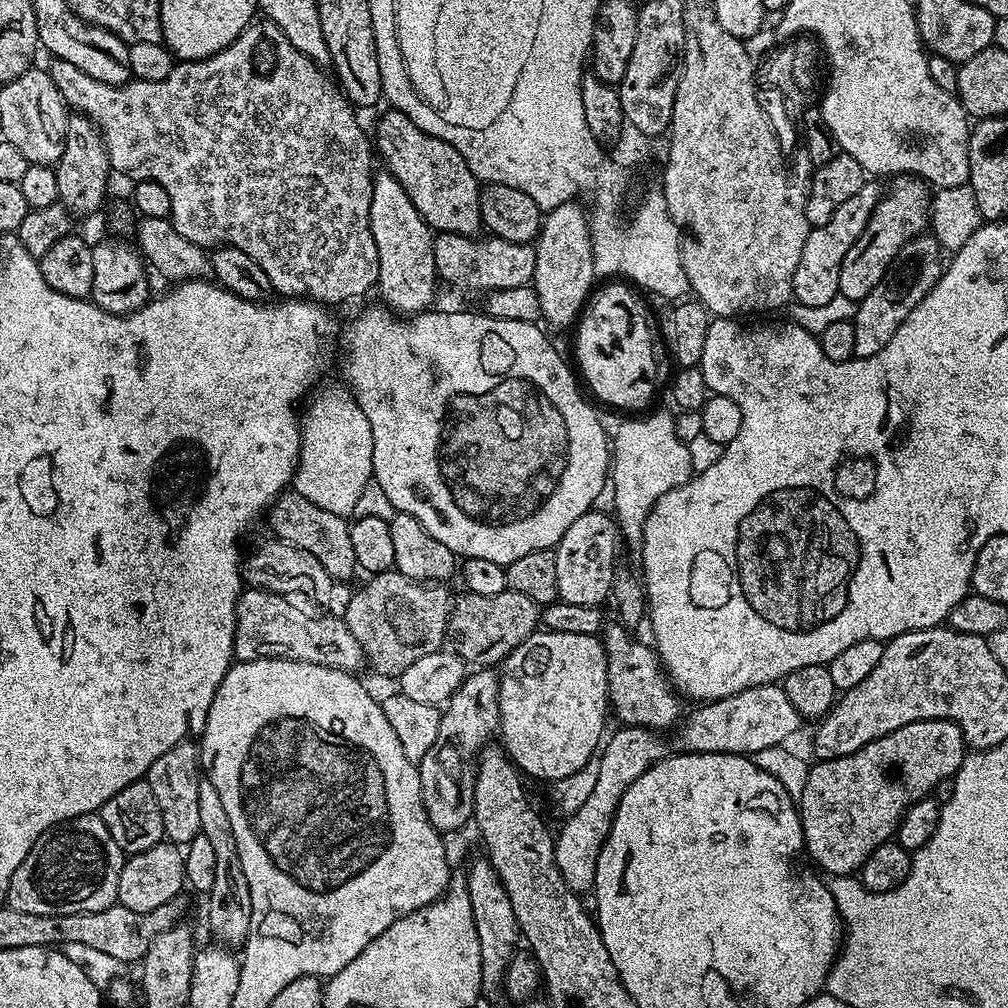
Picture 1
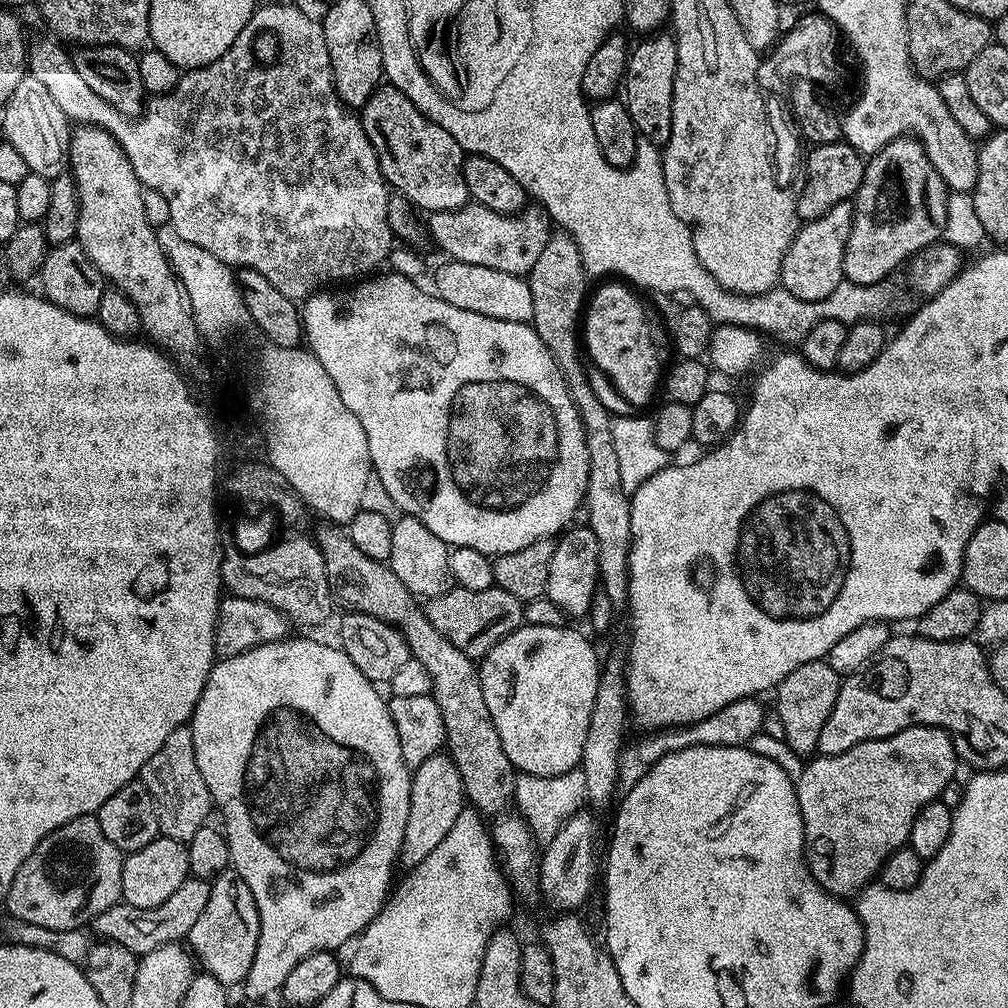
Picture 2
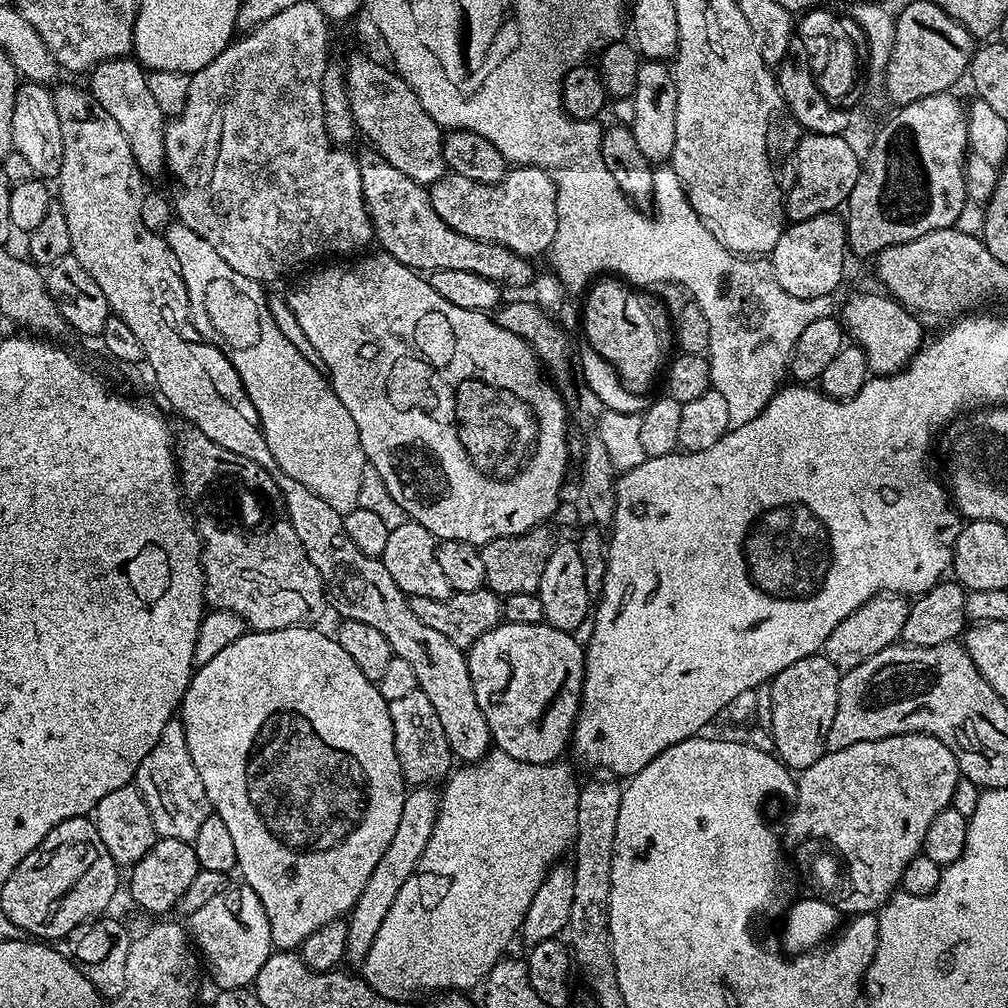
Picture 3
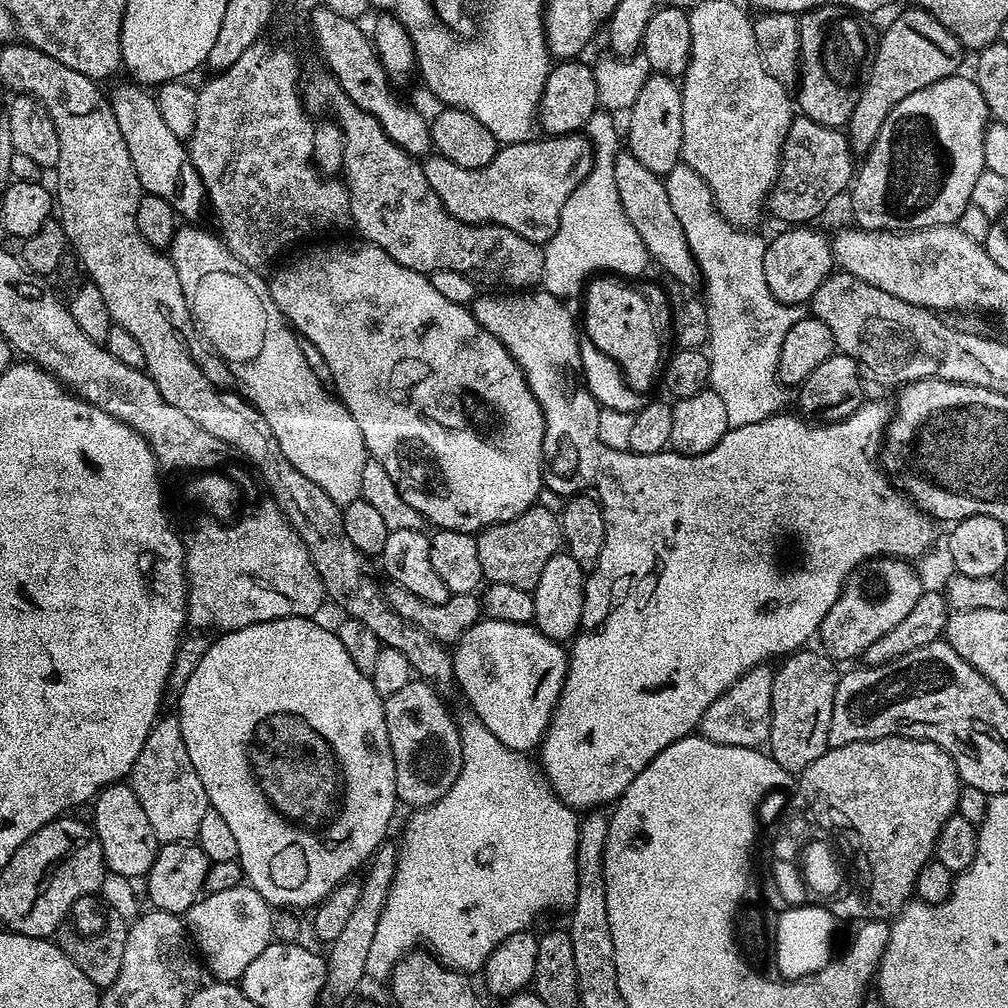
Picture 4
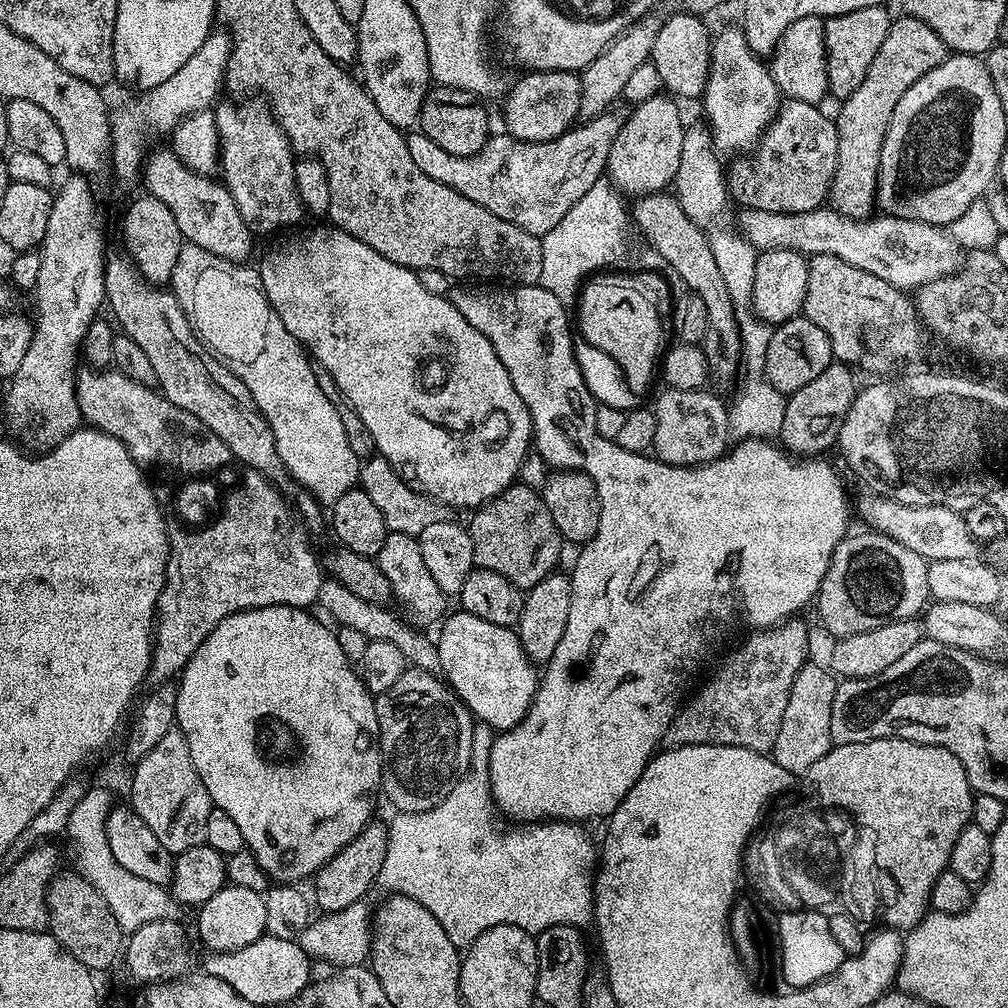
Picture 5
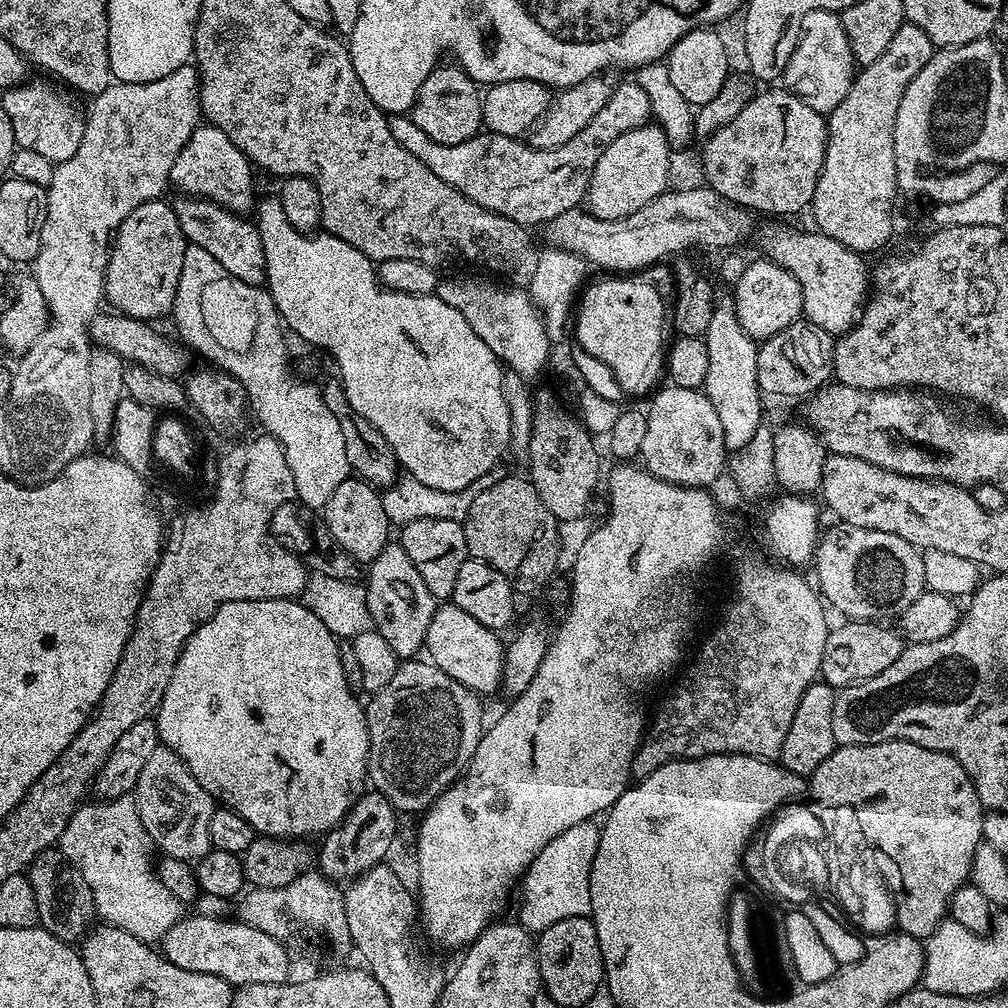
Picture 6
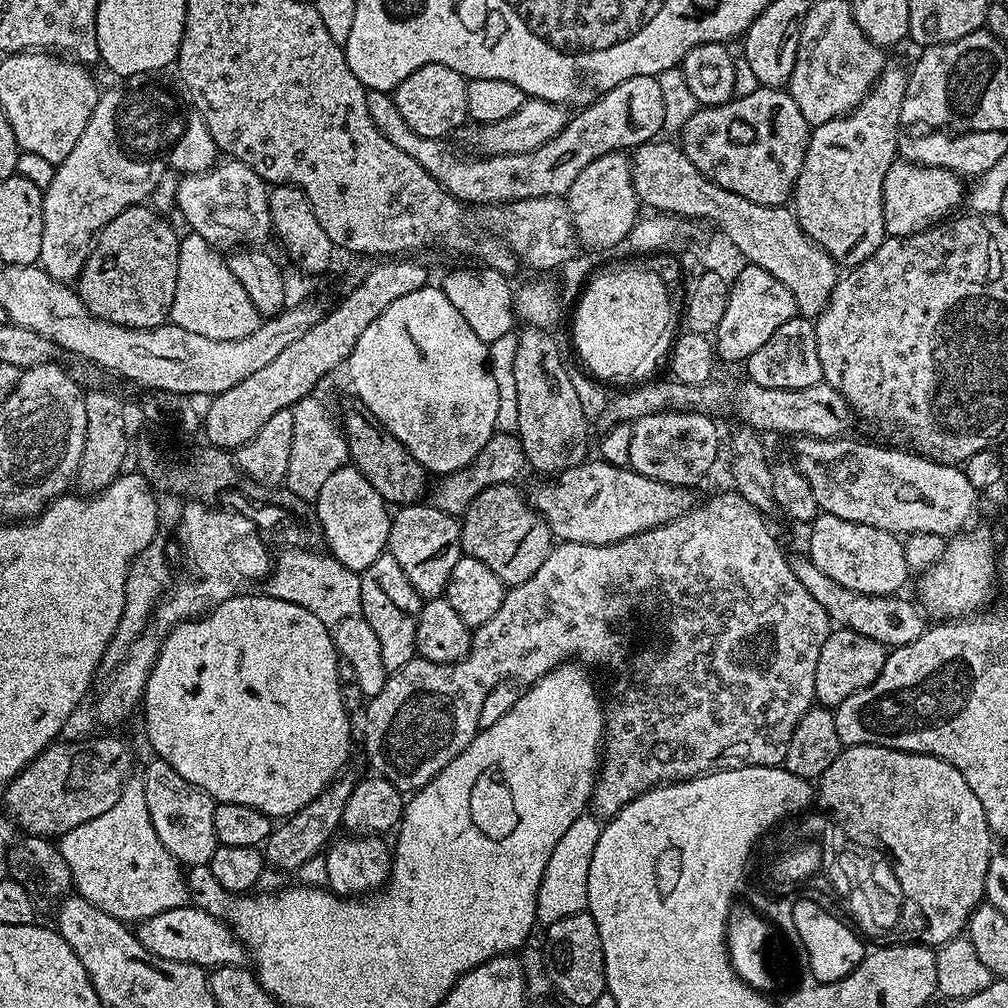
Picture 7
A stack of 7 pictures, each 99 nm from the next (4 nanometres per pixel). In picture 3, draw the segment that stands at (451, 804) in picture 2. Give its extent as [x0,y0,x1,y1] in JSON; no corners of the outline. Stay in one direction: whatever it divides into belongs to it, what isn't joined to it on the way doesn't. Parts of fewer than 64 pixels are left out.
[345,786,440,965]

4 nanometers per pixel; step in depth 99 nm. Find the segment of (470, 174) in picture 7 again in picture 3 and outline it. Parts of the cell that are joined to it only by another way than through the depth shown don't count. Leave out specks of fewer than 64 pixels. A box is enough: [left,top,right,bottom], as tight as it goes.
[428,166,558,258]

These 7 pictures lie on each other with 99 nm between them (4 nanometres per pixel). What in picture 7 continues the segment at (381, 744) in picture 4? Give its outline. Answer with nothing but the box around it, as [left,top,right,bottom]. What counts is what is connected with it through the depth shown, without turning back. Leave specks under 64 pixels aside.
[142,594,352,818]

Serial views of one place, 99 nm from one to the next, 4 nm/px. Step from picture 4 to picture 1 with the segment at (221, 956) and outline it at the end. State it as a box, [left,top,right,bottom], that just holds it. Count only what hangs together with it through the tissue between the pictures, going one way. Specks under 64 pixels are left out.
[198,777,250,948]

